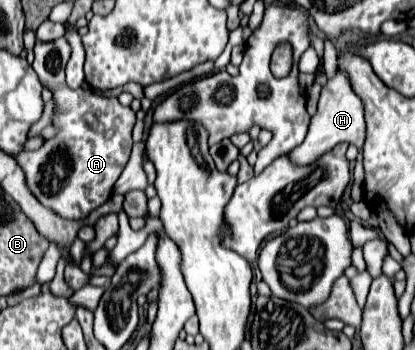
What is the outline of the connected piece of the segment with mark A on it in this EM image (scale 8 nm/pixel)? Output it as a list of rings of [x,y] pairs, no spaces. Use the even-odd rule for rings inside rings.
[[[65,38],[35,42],[33,68],[41,84],[53,92],[53,98],[57,102],[53,124],[59,128],[59,132],[49,138],[39,150],[21,152],[21,156],[17,156],[17,162],[25,170],[29,190],[39,198],[43,206],[53,208],[67,220],[81,220],[87,218],[91,210],[107,202],[113,192],[113,184],[129,162],[135,112],[129,106],[121,106],[117,98],[101,98],[95,96],[91,90],[82,88],[69,90],[65,86],[67,60],[69,42]]]

